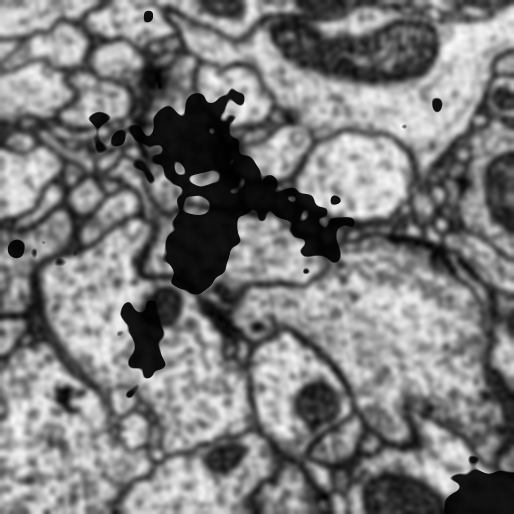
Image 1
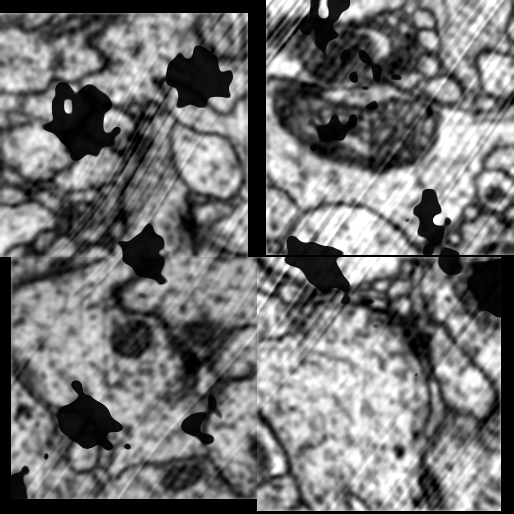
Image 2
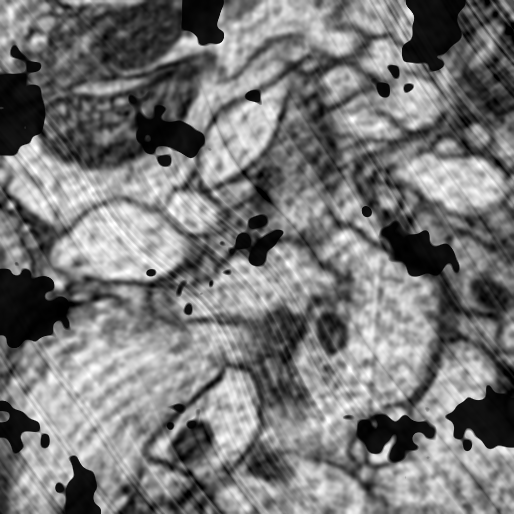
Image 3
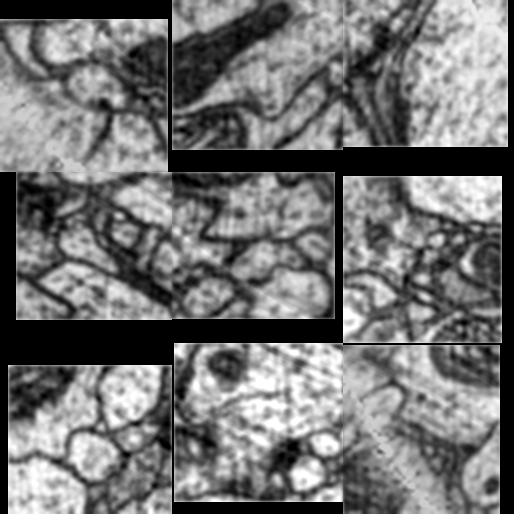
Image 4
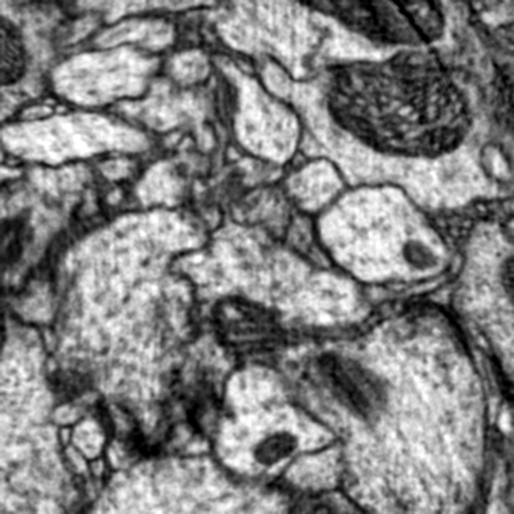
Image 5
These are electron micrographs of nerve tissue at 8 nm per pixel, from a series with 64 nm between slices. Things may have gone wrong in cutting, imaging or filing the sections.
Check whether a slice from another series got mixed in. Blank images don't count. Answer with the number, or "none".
none

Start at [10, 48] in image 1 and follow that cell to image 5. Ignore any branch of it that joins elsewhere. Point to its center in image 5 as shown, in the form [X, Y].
[85, 26]

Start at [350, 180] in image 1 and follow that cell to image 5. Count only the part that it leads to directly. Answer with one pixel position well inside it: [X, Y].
[383, 235]

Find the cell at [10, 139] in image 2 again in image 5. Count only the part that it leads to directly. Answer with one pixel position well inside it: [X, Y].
[93, 80]

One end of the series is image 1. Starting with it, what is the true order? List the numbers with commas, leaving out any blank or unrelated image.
1, 2, 3, 4, 5

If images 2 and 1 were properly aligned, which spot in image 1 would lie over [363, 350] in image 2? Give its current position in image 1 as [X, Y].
[406, 282]

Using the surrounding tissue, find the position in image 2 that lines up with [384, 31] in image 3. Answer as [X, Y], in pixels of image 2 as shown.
[65, 76]

